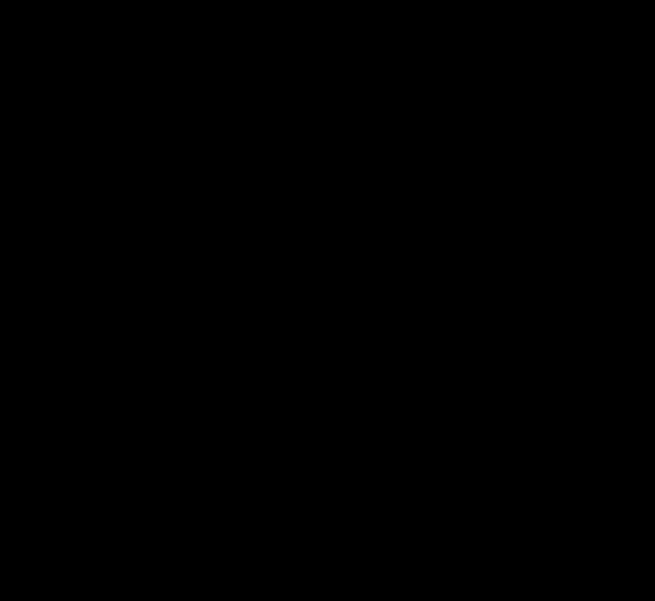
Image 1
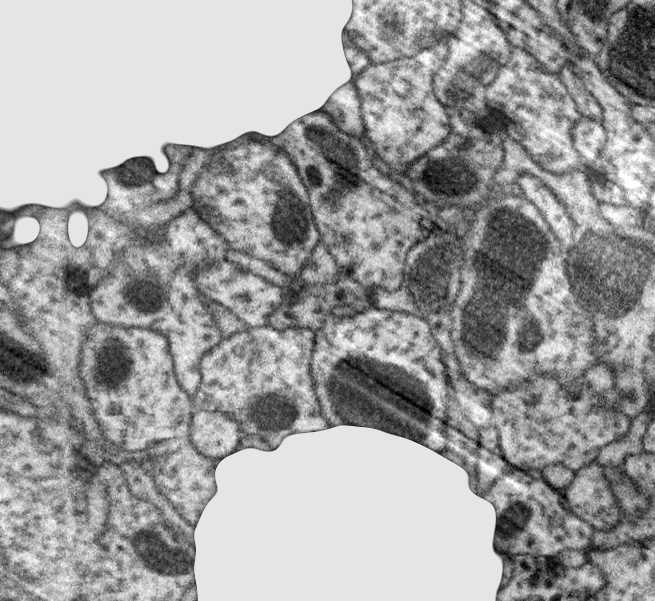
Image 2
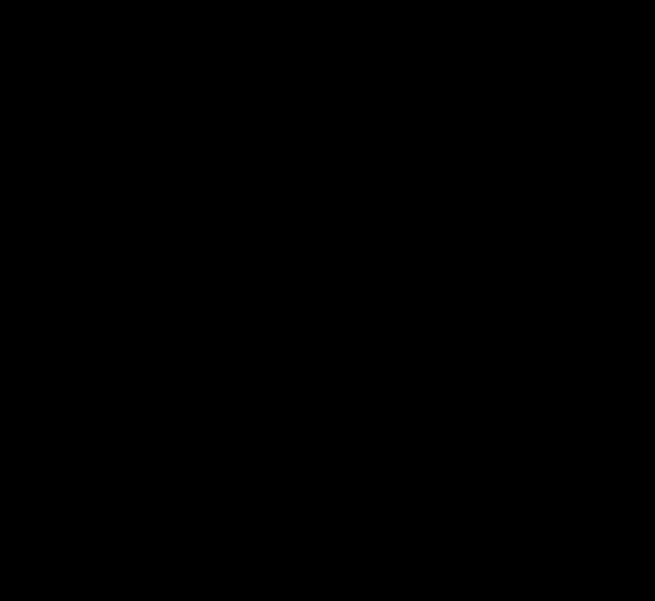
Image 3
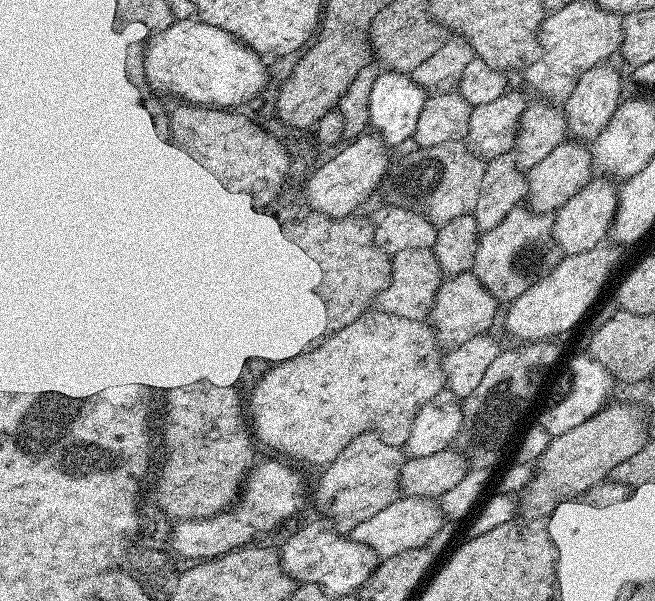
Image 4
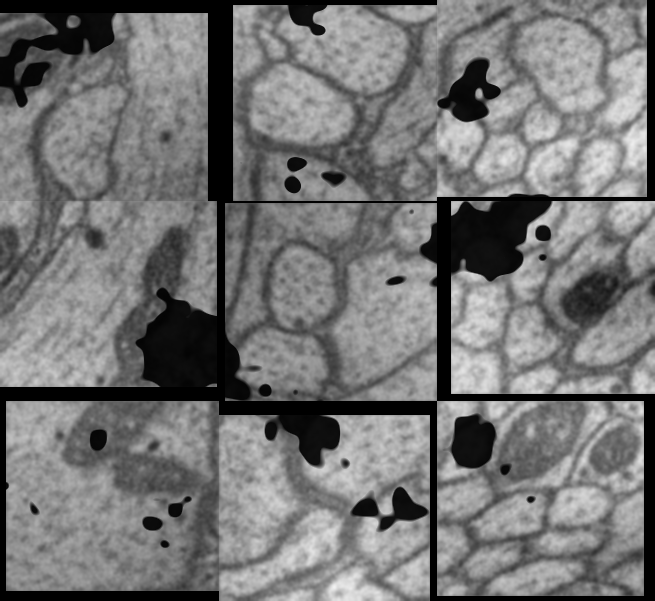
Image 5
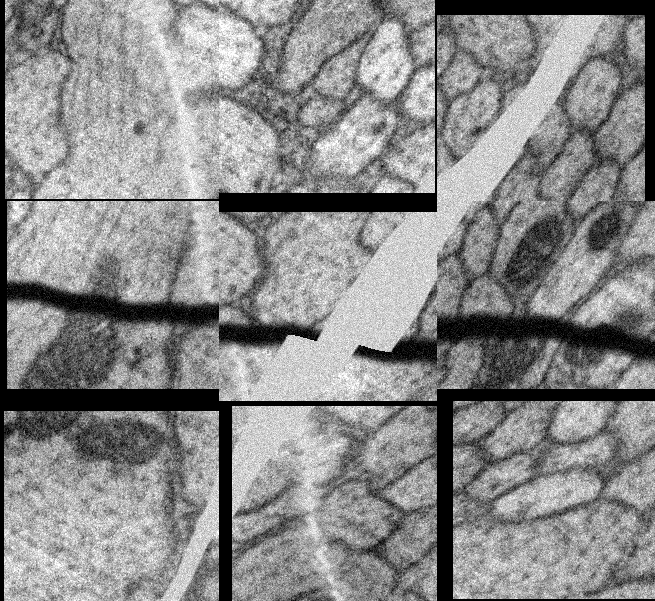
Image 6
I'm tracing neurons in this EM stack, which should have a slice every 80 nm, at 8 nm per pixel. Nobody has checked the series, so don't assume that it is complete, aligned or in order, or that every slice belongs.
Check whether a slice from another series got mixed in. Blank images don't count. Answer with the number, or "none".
2

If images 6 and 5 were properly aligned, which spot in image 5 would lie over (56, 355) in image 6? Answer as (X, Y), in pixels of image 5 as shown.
(109, 406)

